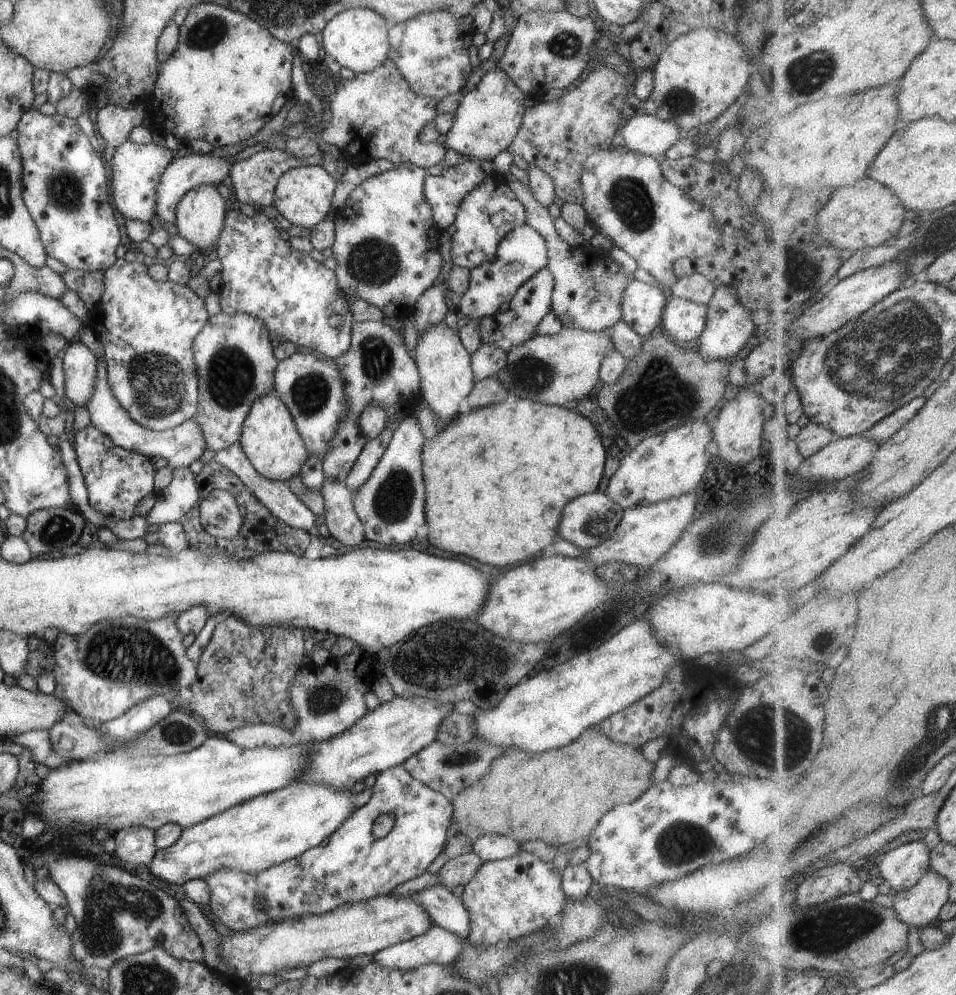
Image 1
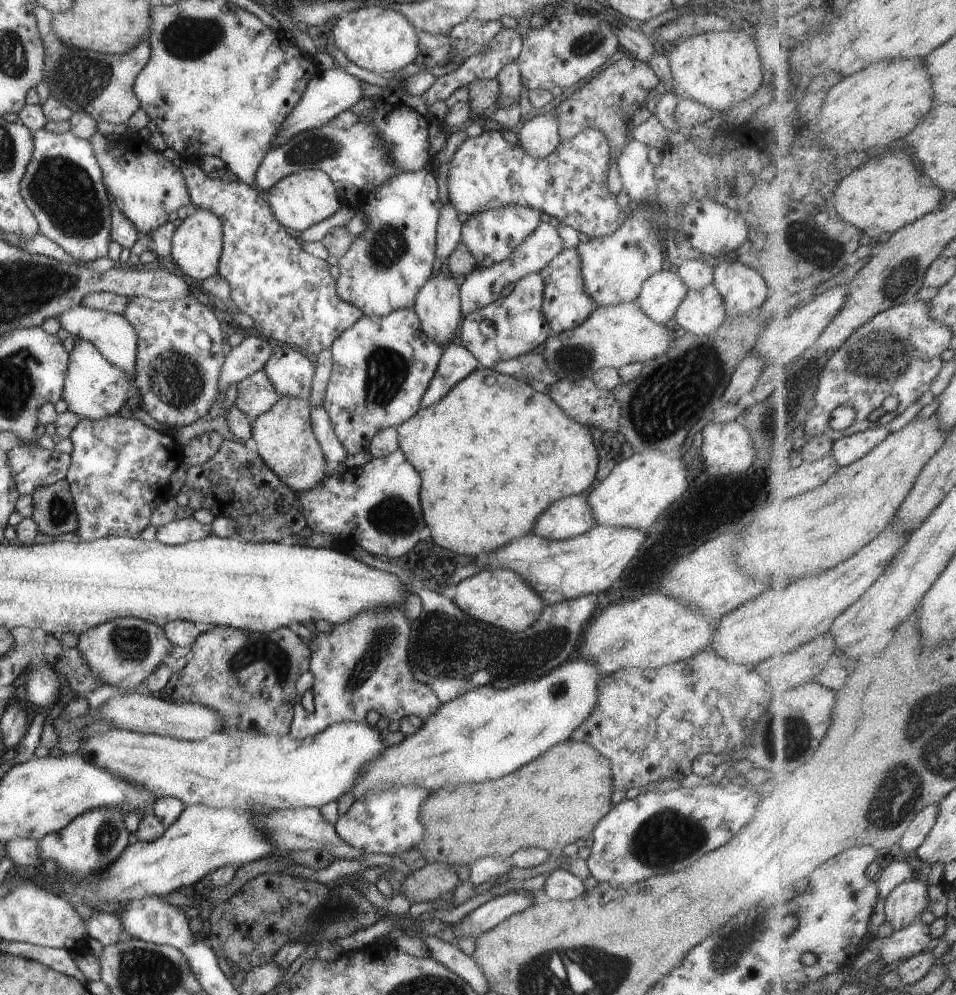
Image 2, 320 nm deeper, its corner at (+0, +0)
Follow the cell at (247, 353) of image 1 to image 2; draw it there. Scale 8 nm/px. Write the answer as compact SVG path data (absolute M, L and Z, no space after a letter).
M262 369L245 376L236 385L237 398L234 406L239 412L245 414L250 422L269 410L280 398L265 375L265 370Z

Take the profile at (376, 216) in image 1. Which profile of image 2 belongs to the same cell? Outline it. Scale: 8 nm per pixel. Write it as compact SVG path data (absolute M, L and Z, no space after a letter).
M425 168L415 172L397 172L384 184L373 188L357 210L366 215L367 228L354 236L349 247L337 257L339 276L335 280L340 300L355 306L363 316L387 316L399 308L414 308L419 288L431 276L436 248L436 227L440 204L437 196L437 178Z

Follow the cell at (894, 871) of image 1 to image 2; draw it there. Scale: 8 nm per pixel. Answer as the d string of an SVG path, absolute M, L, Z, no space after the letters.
M913 878L897 886L886 899L886 921L899 931L920 920L921 914L929 909L929 884Z

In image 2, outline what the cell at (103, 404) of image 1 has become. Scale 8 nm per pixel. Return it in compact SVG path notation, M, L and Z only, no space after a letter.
M247 336L224 357L217 376L217 395L225 394L231 384L237 384L245 376L262 369L272 354L273 350L264 338Z

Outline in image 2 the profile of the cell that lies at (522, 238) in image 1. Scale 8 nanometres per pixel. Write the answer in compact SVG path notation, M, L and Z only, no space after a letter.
M540 223L529 236L505 260L486 268L476 267L471 270L461 282L459 288L459 301L461 314L468 314L490 304L499 298L499 293L509 283L515 283L530 273L541 271L549 260L552 260L562 250L562 242L557 230L550 224Z

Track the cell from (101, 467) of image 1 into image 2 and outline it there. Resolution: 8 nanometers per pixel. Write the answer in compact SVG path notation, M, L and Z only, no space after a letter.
M105 416L101 420L81 418L68 436L73 445L65 481L77 511L79 541L89 542L102 537L136 537L149 525L151 512L168 496L170 474L180 465L181 447L170 434L144 426L135 418Z

